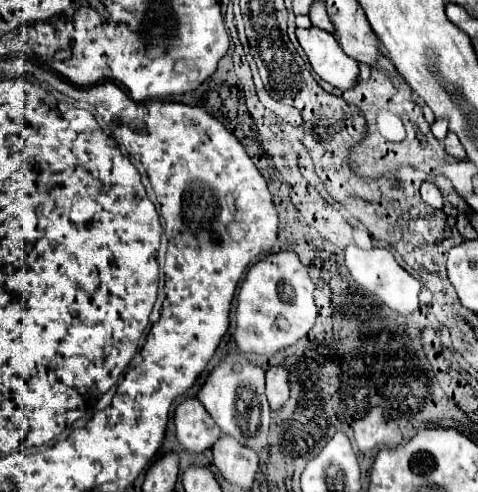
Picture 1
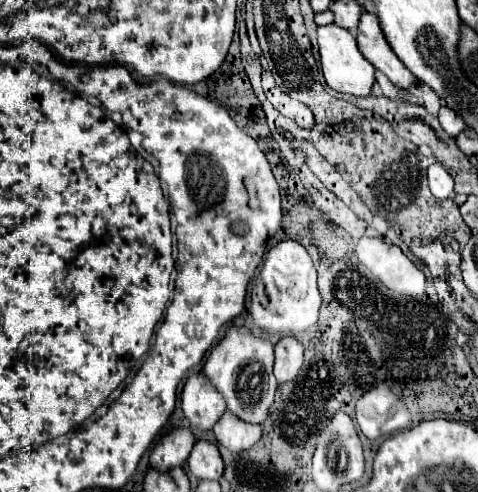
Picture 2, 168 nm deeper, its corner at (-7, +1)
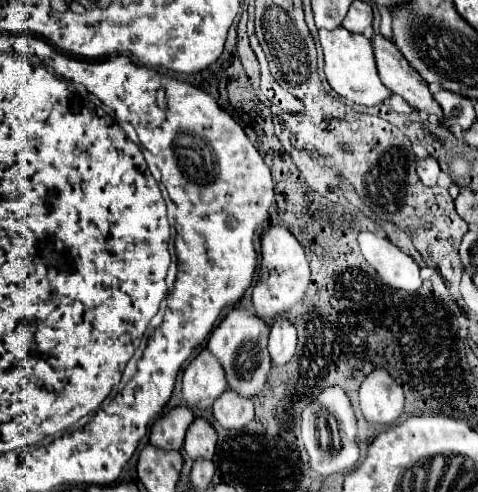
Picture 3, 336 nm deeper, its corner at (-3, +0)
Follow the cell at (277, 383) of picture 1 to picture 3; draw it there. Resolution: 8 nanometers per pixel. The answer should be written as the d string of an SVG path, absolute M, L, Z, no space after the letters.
M276 319L272 323L268 351L274 365L284 365L296 351L296 329L288 319Z

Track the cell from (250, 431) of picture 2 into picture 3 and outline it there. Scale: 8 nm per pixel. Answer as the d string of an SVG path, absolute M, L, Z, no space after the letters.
M226 389L220 399L216 399L212 413L216 423L224 429L242 429L254 419L254 401L242 399L242 395L236 395L236 391Z

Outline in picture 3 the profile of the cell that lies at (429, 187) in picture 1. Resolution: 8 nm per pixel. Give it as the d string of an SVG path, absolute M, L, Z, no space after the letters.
M434 157L418 159L416 161L416 171L418 171L418 177L424 185L428 185L428 187L436 185L438 175L440 175L440 167L438 167L438 161Z

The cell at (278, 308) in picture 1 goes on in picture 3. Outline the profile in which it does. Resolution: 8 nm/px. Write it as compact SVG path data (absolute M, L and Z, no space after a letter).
M272 225L264 229L260 241L262 241L262 265L260 265L258 283L254 285L252 291L252 303L256 315L266 323L272 323L272 319L276 319L284 311L292 309L300 299L304 299L306 287L310 283L310 267L302 245L286 227Z

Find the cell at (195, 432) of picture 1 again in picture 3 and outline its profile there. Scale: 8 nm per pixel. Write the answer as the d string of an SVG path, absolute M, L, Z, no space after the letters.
M204 347L186 367L182 379L184 401L190 409L208 409L224 391L226 379L220 361Z

